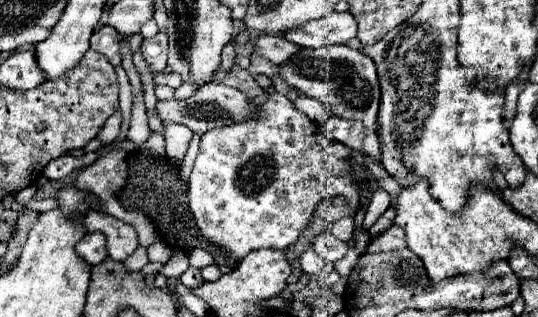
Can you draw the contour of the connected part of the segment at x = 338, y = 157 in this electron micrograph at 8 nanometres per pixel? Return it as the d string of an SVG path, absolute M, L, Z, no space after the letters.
M270 92L268 98L264 100L264 104L260 104L260 110L254 116L246 118L244 122L230 124L226 128L216 128L216 130L210 130L210 132L202 134L200 154L196 158L196 164L194 164L194 170L190 174L190 182L188 182L188 206L190 206L192 214L194 214L194 220L196 220L196 226L200 228L200 232L210 242L214 242L218 246L226 246L234 254L236 260L242 260L252 250L260 250L260 248L284 250L286 246L290 246L292 242L296 242L296 238L300 236L300 232L308 224L308 220L310 220L316 204L322 202L322 200L328 200L328 198L334 198L334 196L342 196L350 208L358 208L358 182L352 178L350 168L352 168L350 166L350 148L346 148L344 144L340 144L334 138L330 138L328 134L324 134L320 130L320 124L312 122L306 114L298 112L284 94Z

